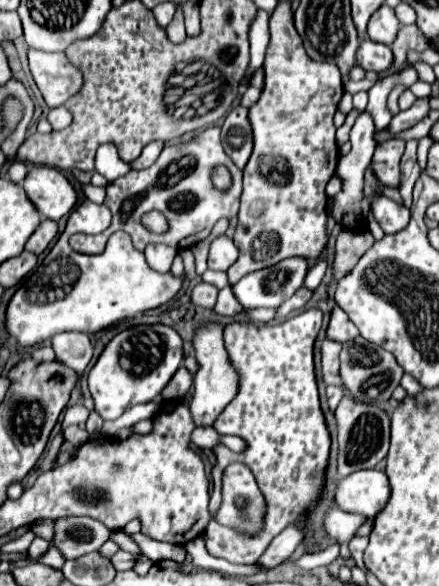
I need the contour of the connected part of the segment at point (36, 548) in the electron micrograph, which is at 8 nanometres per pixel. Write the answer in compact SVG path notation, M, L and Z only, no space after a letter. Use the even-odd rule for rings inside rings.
M34 537L34 541L32 541L30 547L28 547L28 555L30 555L30 559L38 559L48 547L50 547L50 543L48 543L46 539L42 539L42 537Z

